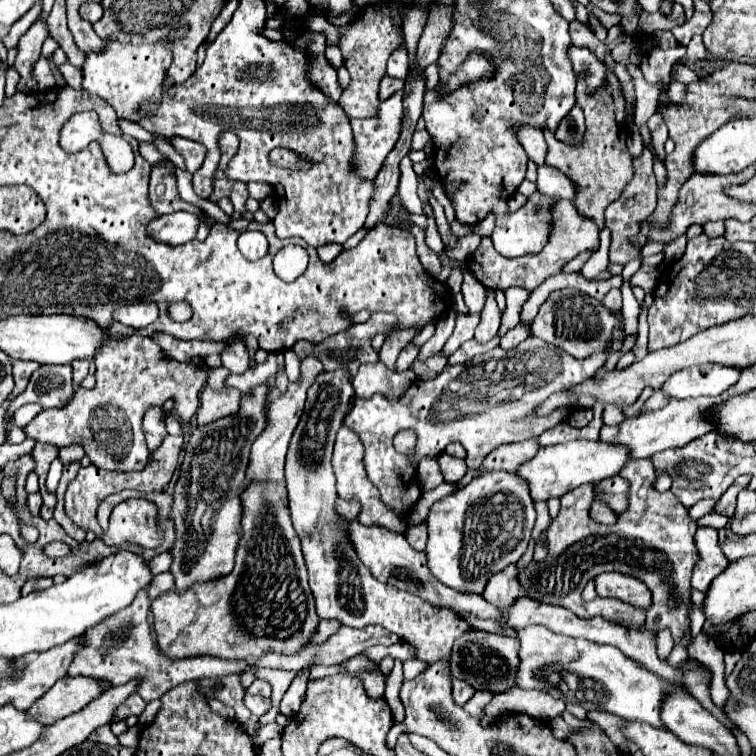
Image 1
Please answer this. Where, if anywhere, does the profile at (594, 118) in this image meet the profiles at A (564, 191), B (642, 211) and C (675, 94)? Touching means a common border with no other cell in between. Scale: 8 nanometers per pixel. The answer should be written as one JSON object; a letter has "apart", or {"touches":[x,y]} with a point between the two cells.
{"A":{"touches":[566,175]},"B":{"touches":[620,193]},"C":"apart"}

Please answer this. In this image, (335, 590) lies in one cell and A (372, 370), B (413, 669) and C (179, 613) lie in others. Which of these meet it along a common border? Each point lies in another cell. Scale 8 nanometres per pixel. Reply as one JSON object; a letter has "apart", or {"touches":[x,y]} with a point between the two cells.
{"A":{"touches":[352,387]},"B":{"touches":[422,661]},"C":{"touches":[300,543]}}

